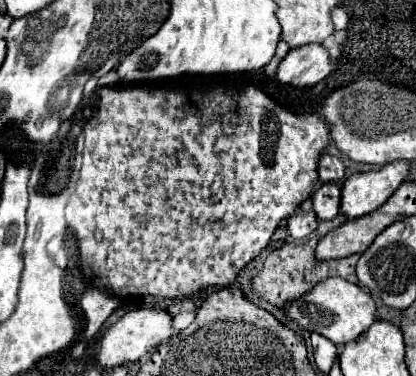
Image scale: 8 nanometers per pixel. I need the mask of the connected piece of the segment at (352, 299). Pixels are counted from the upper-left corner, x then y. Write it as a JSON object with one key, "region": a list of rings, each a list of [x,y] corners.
{"region":[[[334,276],[318,282],[318,286],[306,292],[302,298],[294,298],[294,302],[288,302],[284,306],[284,314],[300,328],[308,332],[318,332],[328,340],[332,340],[336,346],[342,346],[358,338],[362,330],[366,330],[370,322],[376,320],[376,304],[370,292],[362,290],[356,284],[350,284],[344,278]]]}

